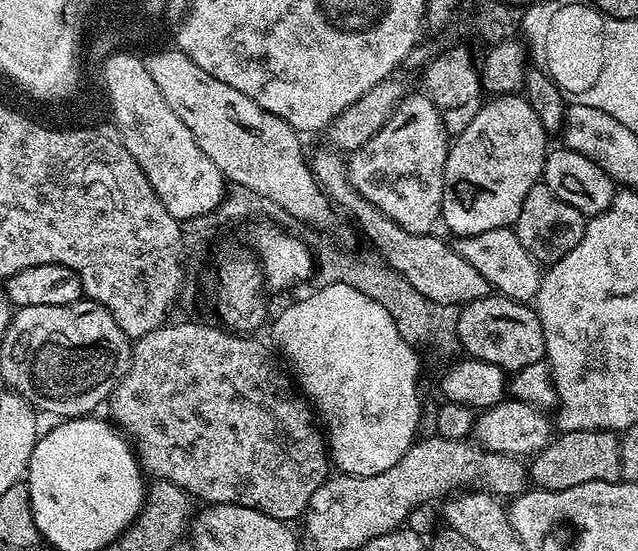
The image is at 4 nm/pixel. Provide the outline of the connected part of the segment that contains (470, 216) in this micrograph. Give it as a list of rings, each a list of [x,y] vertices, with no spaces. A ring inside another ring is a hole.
[[[523,94],[489,98],[474,121],[449,146],[440,206],[443,226],[448,226],[456,237],[512,227],[518,213],[522,213],[526,193],[541,182],[544,158],[550,150],[548,139],[549,132],[538,121],[538,113],[530,109]]]

